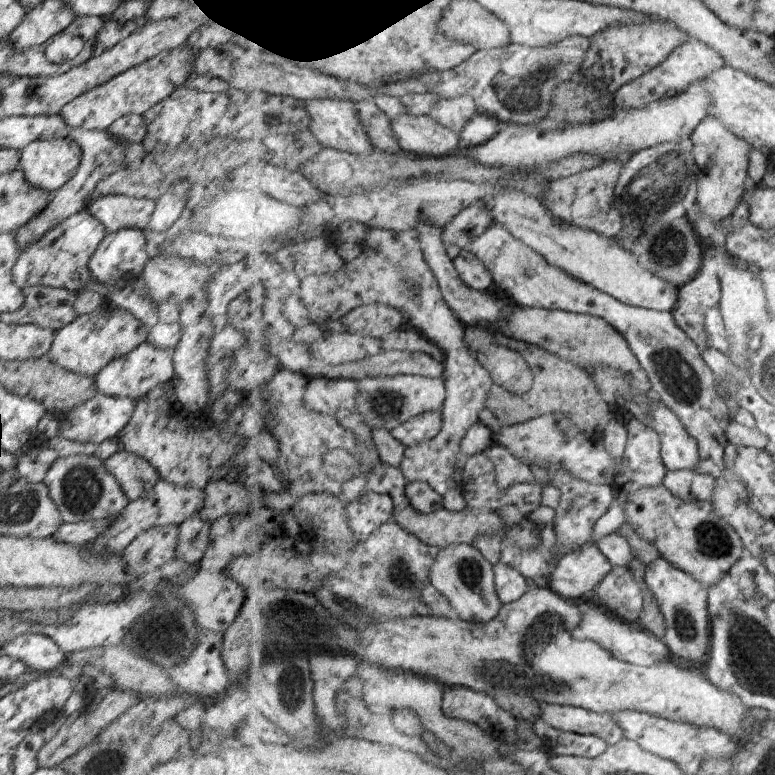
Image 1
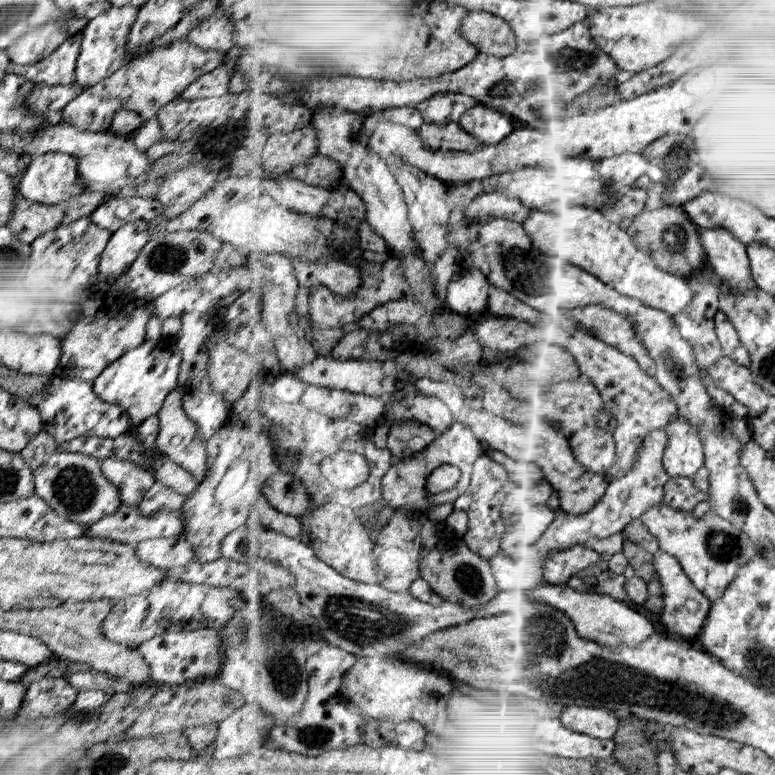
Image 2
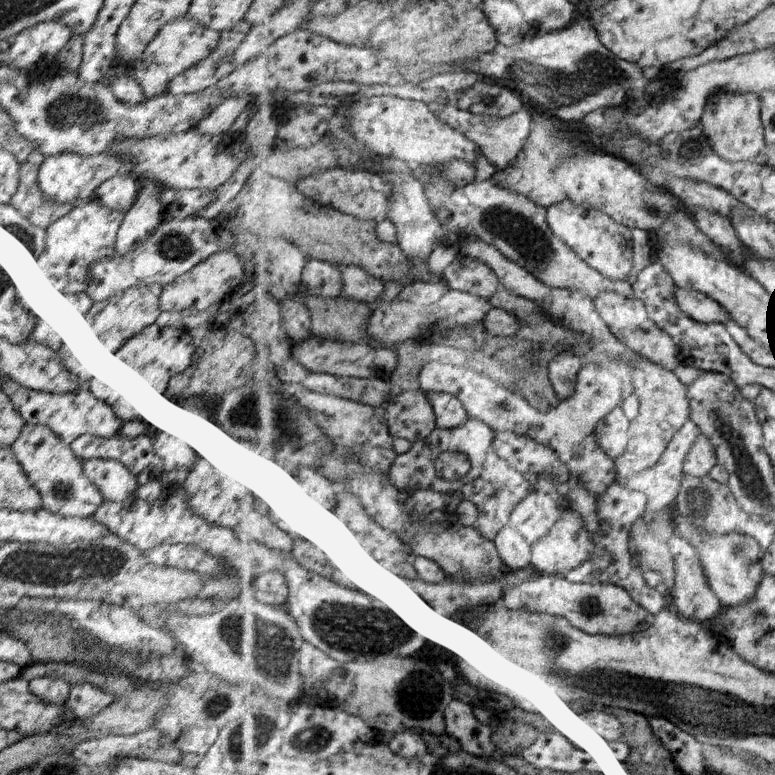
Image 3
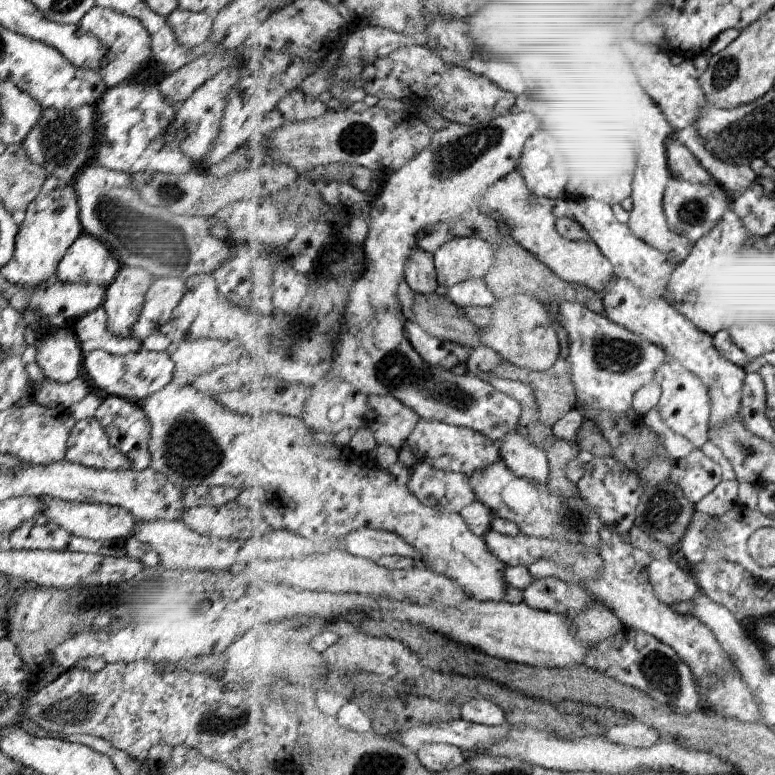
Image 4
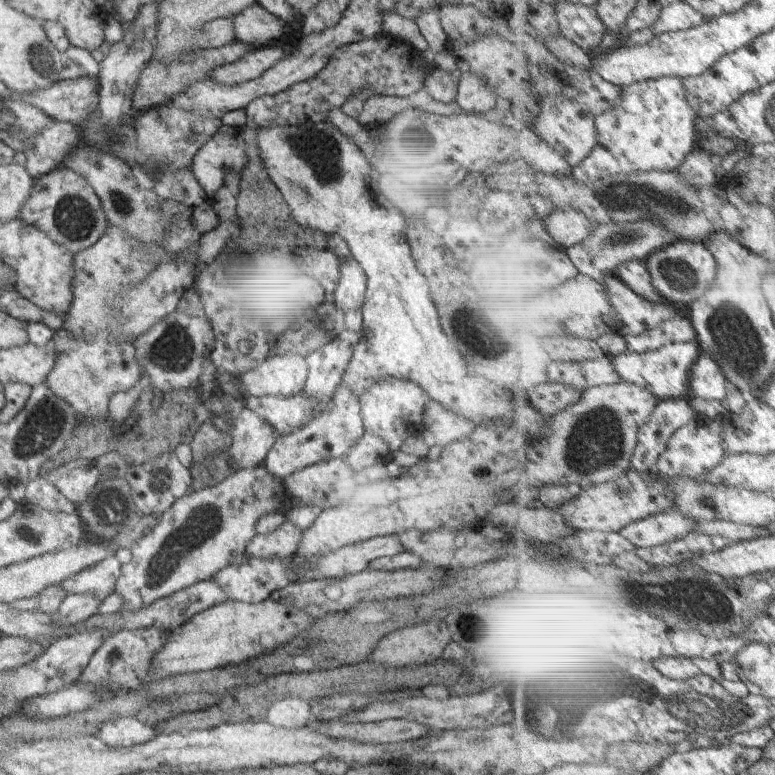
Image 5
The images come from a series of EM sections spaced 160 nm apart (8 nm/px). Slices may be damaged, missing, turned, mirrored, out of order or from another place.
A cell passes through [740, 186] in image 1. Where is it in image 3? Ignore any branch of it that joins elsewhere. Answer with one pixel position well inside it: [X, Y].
[734, 123]

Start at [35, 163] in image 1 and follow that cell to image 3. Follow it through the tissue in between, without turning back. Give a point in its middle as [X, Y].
[64, 178]

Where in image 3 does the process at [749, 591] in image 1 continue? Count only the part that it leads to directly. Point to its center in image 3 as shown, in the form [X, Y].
[764, 629]

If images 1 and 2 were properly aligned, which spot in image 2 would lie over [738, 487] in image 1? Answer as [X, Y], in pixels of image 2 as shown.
[738, 481]

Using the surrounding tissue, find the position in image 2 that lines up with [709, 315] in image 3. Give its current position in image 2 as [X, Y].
[703, 316]

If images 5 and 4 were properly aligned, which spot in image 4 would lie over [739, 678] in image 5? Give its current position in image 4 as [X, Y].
[35, 678]

